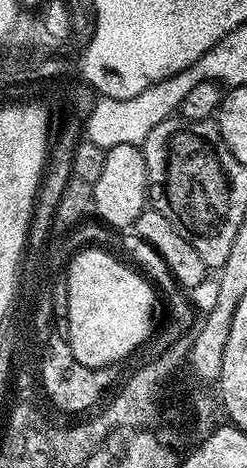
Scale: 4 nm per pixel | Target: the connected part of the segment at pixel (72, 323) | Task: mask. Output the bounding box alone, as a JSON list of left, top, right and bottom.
[67,248,157,369]

